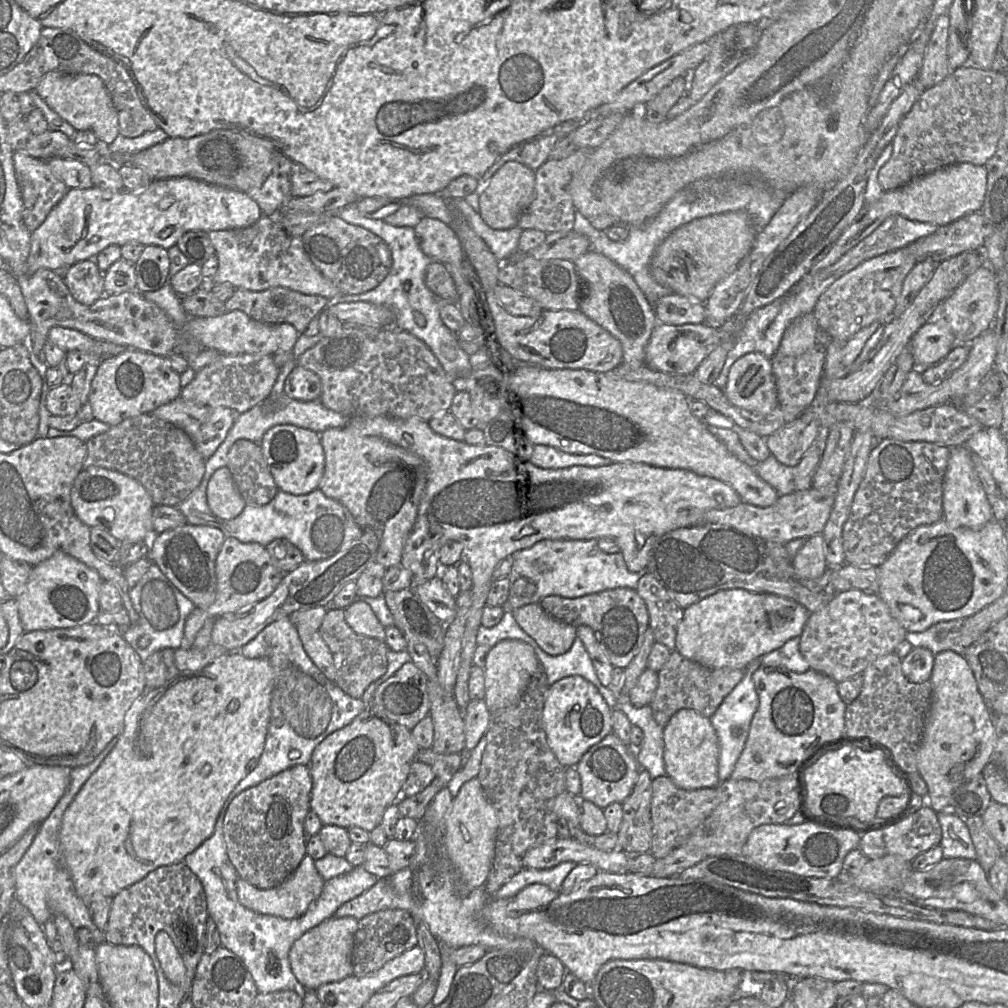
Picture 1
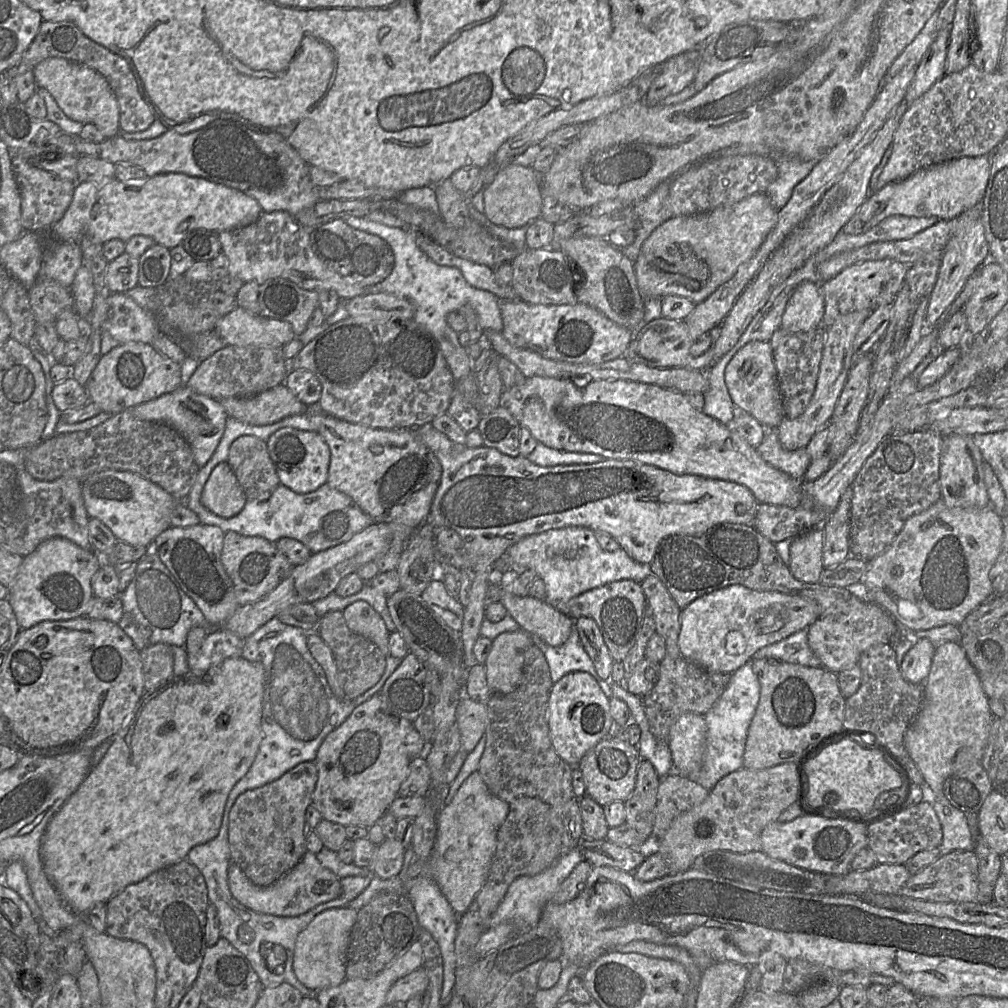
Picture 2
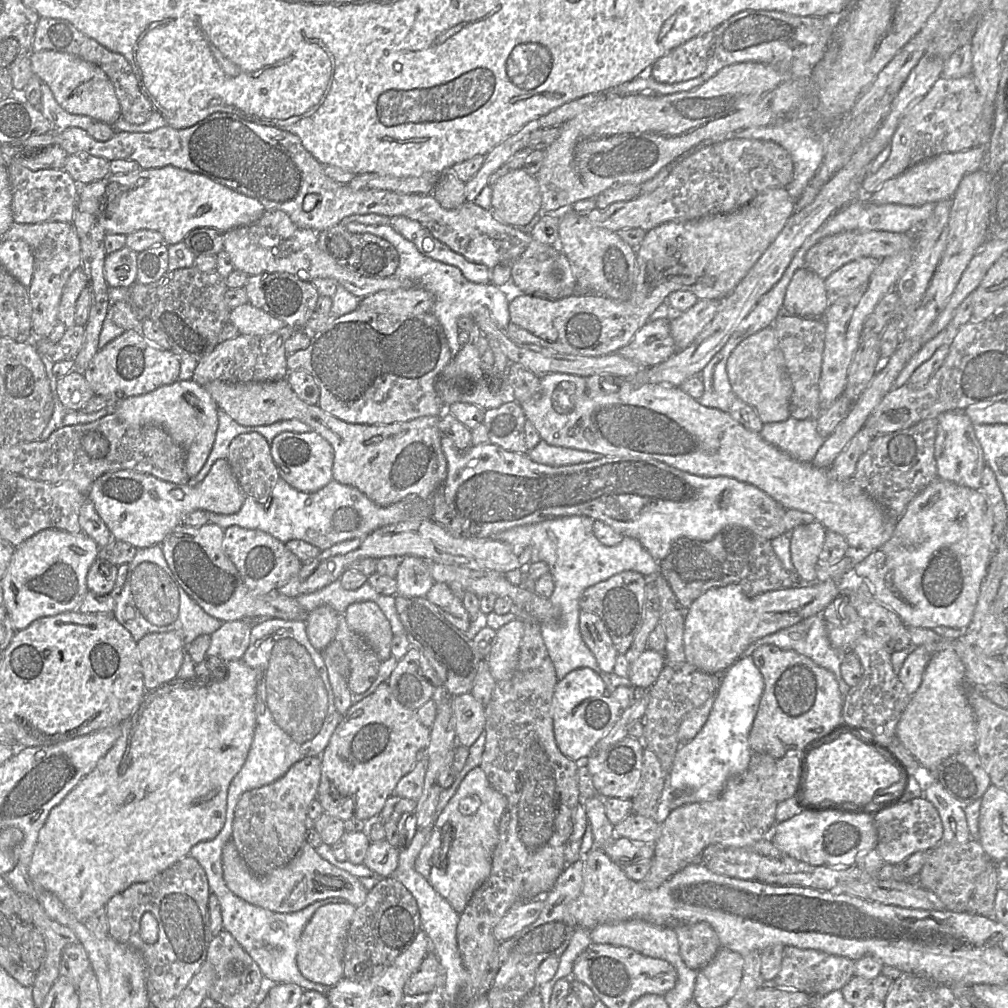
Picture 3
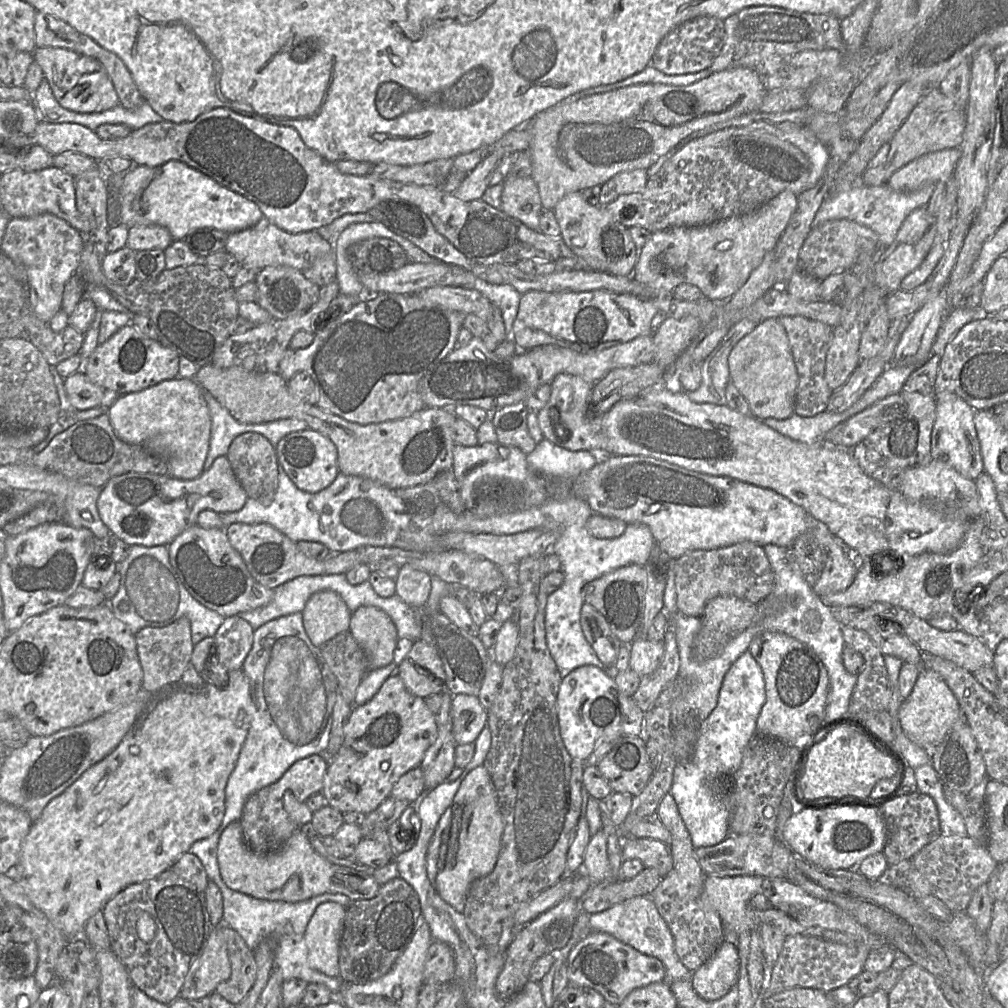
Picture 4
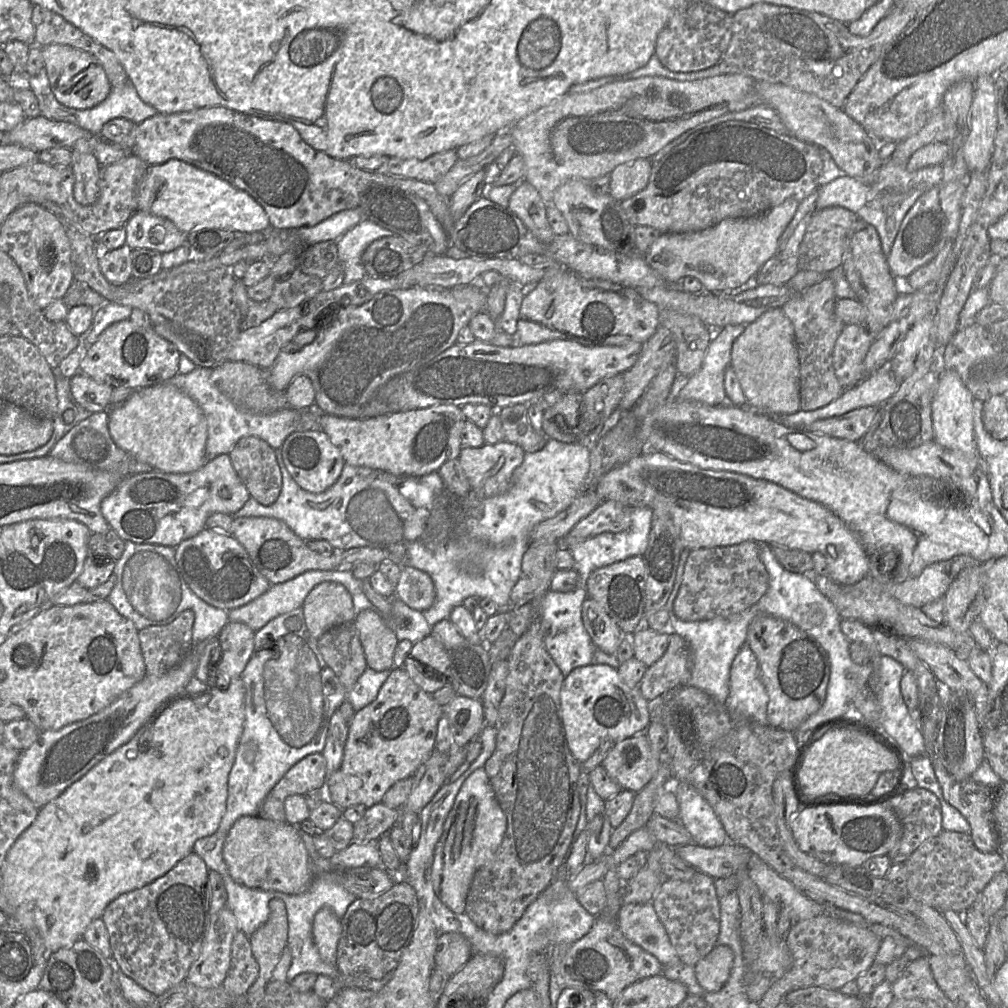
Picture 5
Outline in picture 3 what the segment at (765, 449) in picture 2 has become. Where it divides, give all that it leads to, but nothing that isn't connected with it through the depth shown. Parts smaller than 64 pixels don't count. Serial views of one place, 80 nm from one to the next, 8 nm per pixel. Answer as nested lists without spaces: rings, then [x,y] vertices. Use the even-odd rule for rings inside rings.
[[[789,417],[783,422],[762,423],[761,437],[791,458],[811,463],[825,441],[817,432],[814,418],[797,420]]]

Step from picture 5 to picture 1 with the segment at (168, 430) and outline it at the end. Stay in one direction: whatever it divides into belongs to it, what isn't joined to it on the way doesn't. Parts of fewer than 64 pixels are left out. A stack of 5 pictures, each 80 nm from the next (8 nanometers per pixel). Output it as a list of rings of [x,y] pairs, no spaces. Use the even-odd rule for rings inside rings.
[[[180,397],[157,407],[151,414],[182,429],[191,438],[204,460],[210,458],[225,440],[238,415],[230,408],[200,405]]]

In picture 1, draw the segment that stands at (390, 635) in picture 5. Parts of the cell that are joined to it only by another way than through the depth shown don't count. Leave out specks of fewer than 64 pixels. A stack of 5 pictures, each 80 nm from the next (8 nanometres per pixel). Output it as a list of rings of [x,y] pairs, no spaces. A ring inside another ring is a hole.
[[[353,602],[344,609],[344,615],[347,624],[355,633],[386,642],[385,627],[366,602]]]

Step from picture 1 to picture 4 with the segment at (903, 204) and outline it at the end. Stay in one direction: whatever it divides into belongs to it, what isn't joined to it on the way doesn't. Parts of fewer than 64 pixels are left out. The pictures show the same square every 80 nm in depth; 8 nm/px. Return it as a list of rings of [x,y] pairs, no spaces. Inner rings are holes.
[[[946,148],[923,154],[895,172],[886,184],[897,191],[913,191],[921,186],[950,179],[961,157],[959,148]]]

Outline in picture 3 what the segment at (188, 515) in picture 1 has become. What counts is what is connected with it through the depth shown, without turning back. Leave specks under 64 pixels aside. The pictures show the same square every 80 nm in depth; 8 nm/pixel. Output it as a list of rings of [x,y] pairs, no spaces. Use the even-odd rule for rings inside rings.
[[[279,477],[267,504],[246,497],[242,507],[235,514],[207,512],[207,515],[209,523],[217,524],[222,529],[237,525],[245,529],[261,530],[283,543],[297,539],[323,551],[340,542],[365,537],[387,525],[415,519],[433,520],[433,511],[431,497],[423,499],[411,495],[395,504],[380,506],[357,488],[335,480],[331,480],[316,492],[305,493],[296,490]]]

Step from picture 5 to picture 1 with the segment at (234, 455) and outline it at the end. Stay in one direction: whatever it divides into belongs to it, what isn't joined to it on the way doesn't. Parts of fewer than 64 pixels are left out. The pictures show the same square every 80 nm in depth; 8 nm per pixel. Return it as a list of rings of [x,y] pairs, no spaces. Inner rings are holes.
[[[237,440],[228,452],[227,467],[248,505],[266,505],[279,490],[259,444]]]

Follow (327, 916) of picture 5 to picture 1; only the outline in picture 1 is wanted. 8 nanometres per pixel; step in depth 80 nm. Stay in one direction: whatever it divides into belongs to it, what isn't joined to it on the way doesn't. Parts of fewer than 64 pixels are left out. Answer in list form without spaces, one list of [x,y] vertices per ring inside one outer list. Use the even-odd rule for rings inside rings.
[[[333,916],[296,940],[288,956],[291,970],[300,984],[307,990],[316,991],[324,984],[340,981],[353,975],[352,952],[357,929],[356,918]]]

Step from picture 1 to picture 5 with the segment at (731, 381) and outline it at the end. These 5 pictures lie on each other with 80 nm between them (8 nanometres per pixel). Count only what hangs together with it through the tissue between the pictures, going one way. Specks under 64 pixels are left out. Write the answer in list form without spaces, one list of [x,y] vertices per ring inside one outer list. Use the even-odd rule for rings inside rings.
[[[782,308],[768,310],[754,322],[745,325],[745,330],[732,345],[730,361],[751,411],[756,414],[790,415],[800,410],[799,358],[794,329]]]

